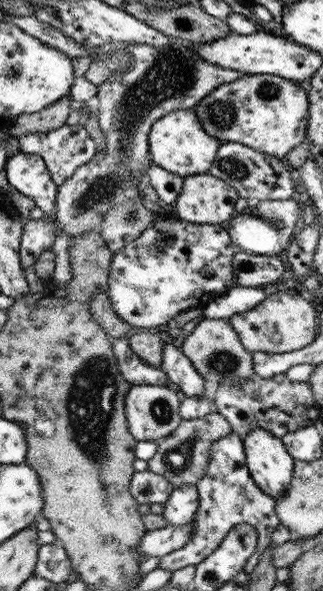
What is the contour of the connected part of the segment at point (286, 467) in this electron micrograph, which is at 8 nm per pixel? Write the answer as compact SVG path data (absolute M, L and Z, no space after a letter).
M255 428L242 438L247 466L255 483L275 500L288 490L293 477L295 460L287 452L281 437L273 435L269 430Z

